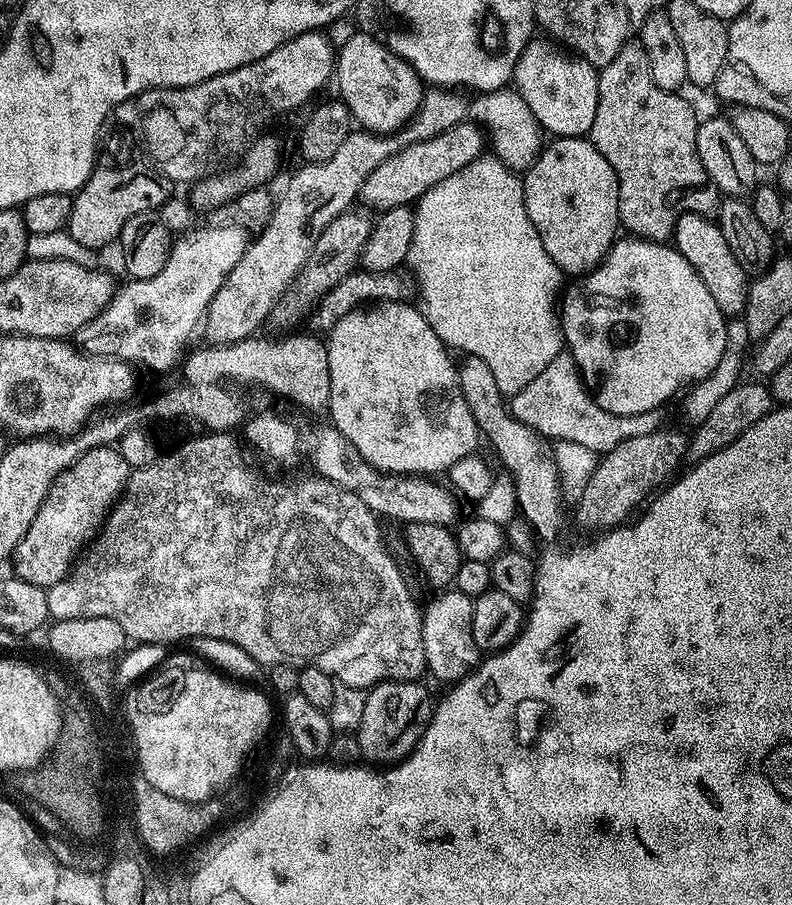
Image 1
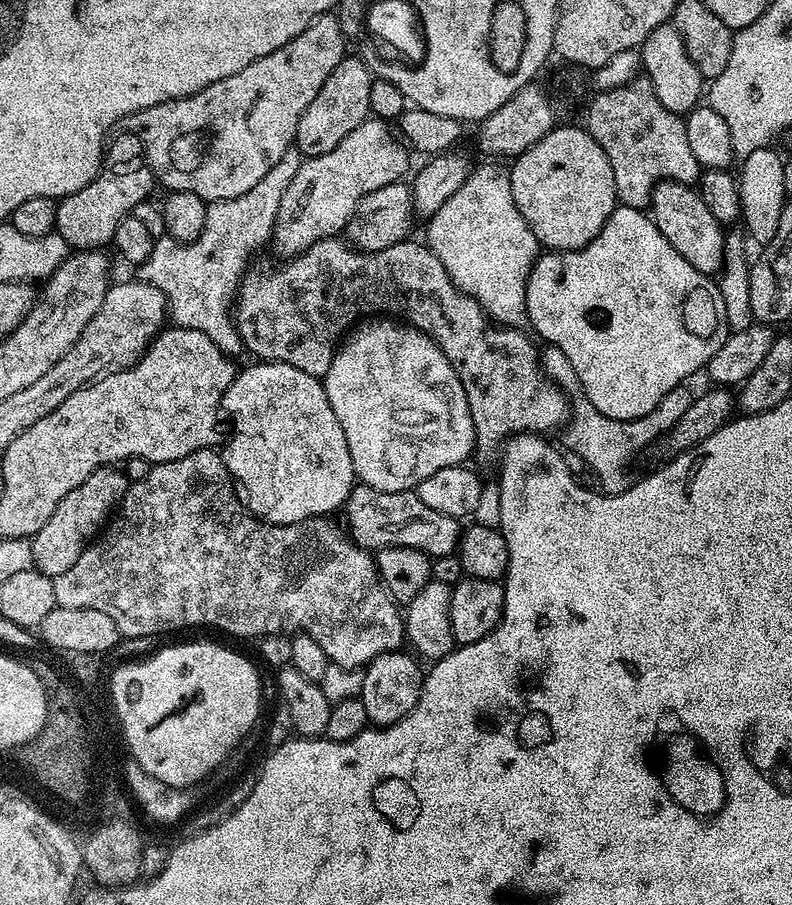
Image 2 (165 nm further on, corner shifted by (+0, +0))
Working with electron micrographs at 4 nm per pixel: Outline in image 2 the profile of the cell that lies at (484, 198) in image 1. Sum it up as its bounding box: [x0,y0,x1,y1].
[426,164,538,328]

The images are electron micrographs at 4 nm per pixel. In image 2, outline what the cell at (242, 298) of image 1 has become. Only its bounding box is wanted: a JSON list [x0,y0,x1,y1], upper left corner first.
[270,118,409,258]

